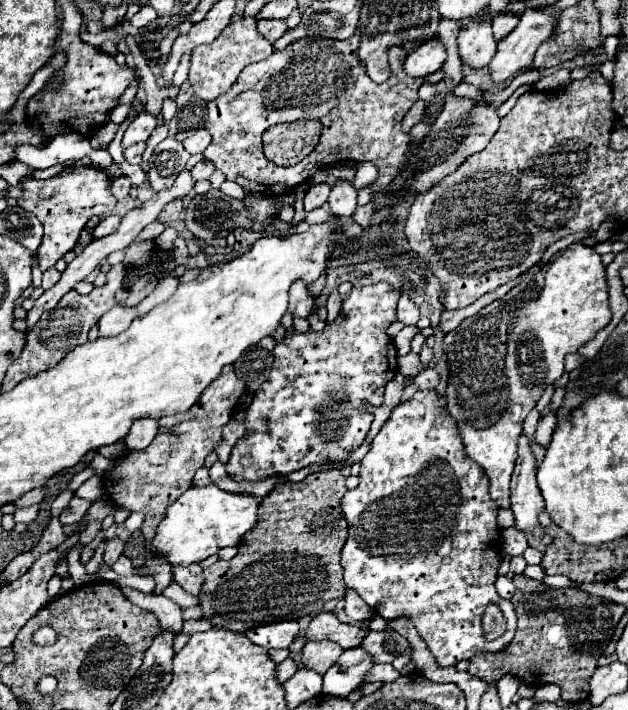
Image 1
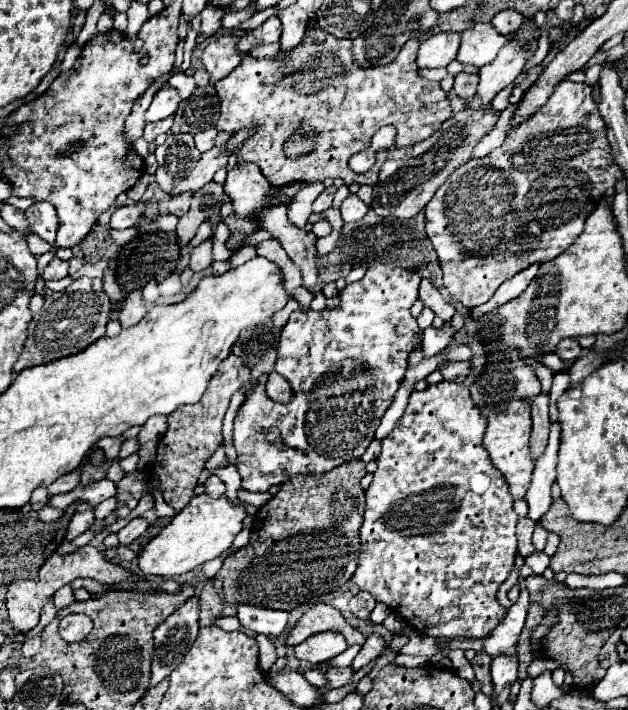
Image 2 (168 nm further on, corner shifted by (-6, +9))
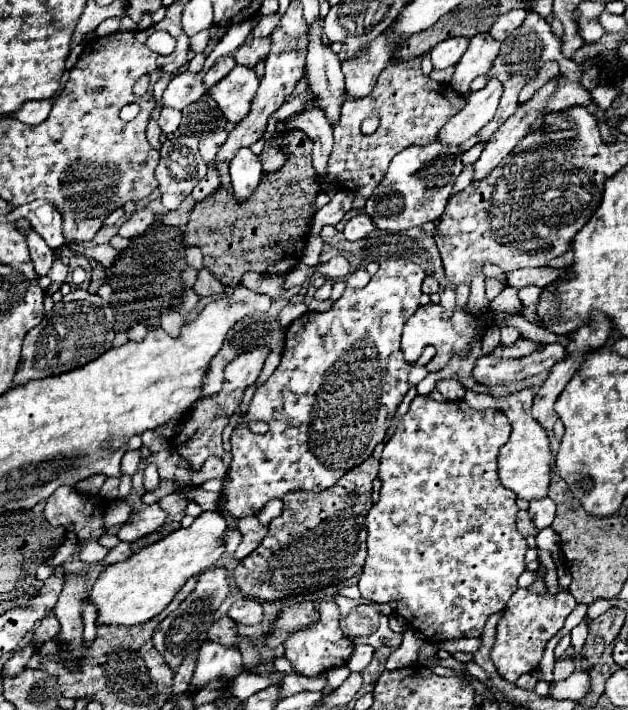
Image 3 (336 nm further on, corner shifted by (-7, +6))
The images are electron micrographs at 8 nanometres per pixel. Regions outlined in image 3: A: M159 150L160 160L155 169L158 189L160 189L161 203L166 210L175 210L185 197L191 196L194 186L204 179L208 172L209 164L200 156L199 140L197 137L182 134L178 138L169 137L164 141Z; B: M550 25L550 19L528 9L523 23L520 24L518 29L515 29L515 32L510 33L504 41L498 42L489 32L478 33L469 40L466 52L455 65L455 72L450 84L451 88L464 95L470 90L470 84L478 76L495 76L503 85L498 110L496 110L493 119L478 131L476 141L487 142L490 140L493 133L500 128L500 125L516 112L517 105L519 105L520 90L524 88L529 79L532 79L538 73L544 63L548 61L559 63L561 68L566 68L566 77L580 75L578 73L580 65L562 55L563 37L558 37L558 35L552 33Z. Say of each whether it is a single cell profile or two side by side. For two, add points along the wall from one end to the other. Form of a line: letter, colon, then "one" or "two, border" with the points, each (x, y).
A: one
B: two, border (501, 42), (494, 59), (487, 75)

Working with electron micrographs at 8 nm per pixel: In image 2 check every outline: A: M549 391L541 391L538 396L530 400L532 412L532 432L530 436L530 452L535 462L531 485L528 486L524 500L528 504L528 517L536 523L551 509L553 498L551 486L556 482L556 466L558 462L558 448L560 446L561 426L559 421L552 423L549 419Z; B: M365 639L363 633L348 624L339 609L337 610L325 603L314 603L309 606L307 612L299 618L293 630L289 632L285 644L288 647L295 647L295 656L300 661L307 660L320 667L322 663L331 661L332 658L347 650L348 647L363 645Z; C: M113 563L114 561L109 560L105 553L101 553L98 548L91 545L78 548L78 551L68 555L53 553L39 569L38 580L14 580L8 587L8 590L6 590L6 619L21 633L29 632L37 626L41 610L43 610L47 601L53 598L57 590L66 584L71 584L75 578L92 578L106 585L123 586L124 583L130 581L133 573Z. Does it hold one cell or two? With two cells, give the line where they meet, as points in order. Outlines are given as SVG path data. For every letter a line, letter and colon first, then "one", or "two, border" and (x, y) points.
A: two, border (552, 423), (549, 427), (545, 448), (535, 462)
B: two, border (294, 646), (313, 633), (325, 629), (338, 631), (348, 646)
C: one

